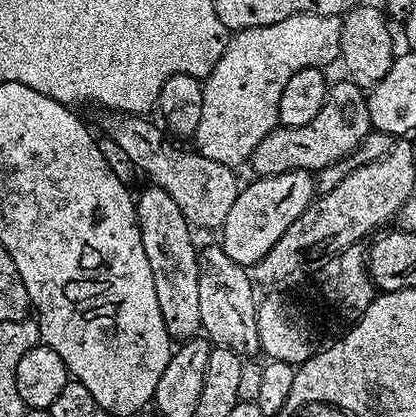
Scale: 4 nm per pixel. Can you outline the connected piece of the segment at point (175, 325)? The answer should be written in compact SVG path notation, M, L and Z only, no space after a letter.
M148 185L146 189L135 198L141 244L145 244L145 256L149 256L149 268L153 268L153 289L157 292L161 320L165 320L165 332L172 343L182 344L201 330L201 303L197 293L199 255L191 239L193 227L185 220L181 208L177 208L173 196L157 186Z

